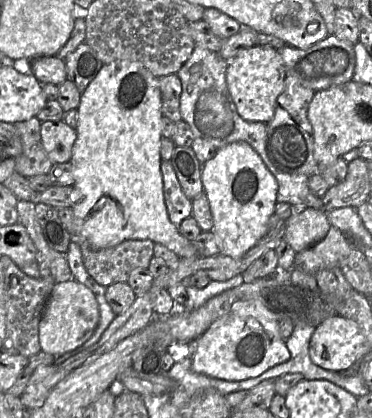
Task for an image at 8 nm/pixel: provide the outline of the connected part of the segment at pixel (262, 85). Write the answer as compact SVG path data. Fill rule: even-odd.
M252 46L229 61L226 83L238 114L248 122L268 123L274 115L277 98L283 91L286 68L277 49Z

